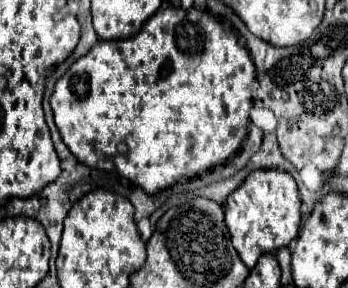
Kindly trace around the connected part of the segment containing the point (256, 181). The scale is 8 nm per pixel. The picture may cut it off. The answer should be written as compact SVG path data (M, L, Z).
M275 169L253 171L229 195L225 203L225 223L241 261L253 269L263 253L275 253L279 247L287 247L299 233L301 199L295 179L289 173Z

